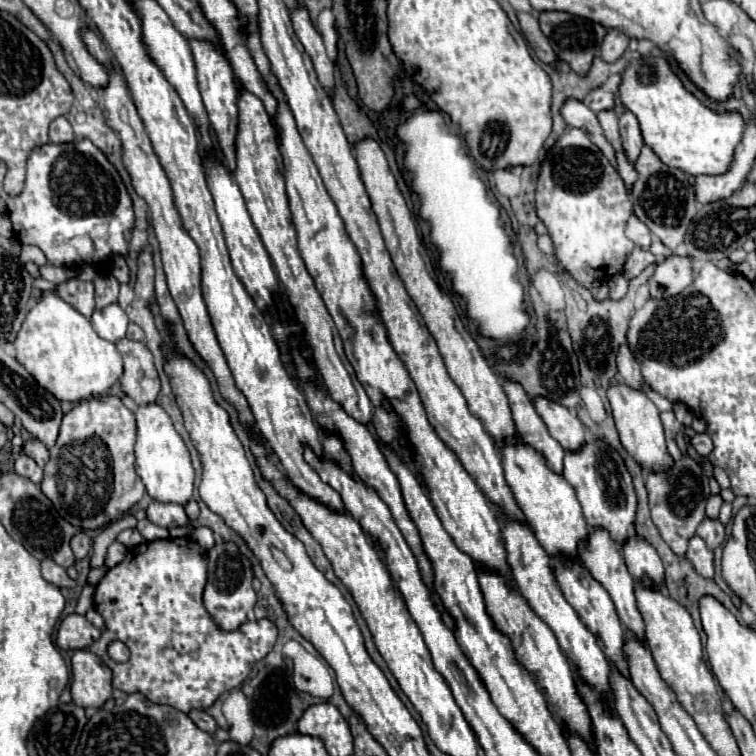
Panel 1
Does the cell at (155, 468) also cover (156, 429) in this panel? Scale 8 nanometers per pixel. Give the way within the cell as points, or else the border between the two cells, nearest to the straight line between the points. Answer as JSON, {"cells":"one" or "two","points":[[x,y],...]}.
{"cells":"one","points":[[158,449]]}

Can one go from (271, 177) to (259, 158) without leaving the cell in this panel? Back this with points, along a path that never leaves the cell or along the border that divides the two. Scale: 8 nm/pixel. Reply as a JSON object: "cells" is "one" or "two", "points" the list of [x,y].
{"cells":"one","points":[[271,165]]}

